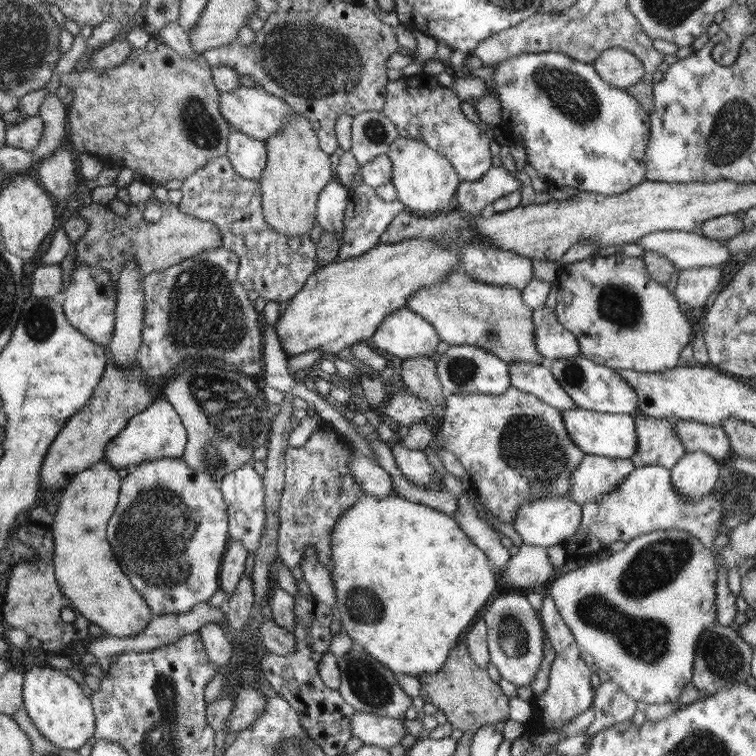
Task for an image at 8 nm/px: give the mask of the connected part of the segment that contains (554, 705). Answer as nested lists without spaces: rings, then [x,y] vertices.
[[[548,594],[544,595],[542,608],[539,614],[545,631],[545,636],[552,643],[556,651],[556,658],[550,664],[550,685],[540,696],[531,699],[532,720],[524,724],[525,732],[544,732],[546,721],[551,721],[553,730],[560,730],[570,719],[582,714],[584,710],[592,706],[595,689],[592,687],[592,668],[583,662],[582,651],[578,647],[570,628],[564,623],[562,616],[558,613],[555,599]]]

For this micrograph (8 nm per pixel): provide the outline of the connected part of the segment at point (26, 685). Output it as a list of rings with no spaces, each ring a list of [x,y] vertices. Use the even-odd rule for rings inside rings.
[[[34,666],[23,673],[23,702],[32,724],[54,746],[66,751],[78,751],[94,734],[96,719],[91,699],[84,696],[80,684],[66,672],[53,667]]]

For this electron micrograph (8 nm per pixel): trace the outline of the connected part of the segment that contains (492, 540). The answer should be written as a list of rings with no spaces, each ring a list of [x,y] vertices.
[[[465,489],[458,499],[458,512],[454,512],[456,523],[472,539],[472,542],[486,553],[492,566],[500,569],[507,568],[508,560],[511,558],[509,549],[502,545],[498,533],[488,526],[488,521],[479,516],[466,492]]]

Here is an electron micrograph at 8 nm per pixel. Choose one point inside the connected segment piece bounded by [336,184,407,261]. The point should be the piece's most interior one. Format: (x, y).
(367, 216)

